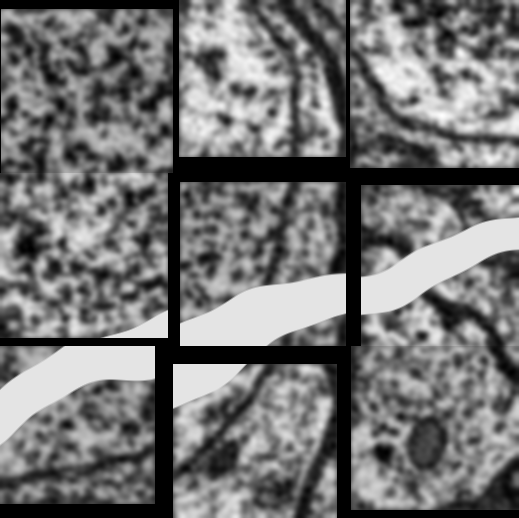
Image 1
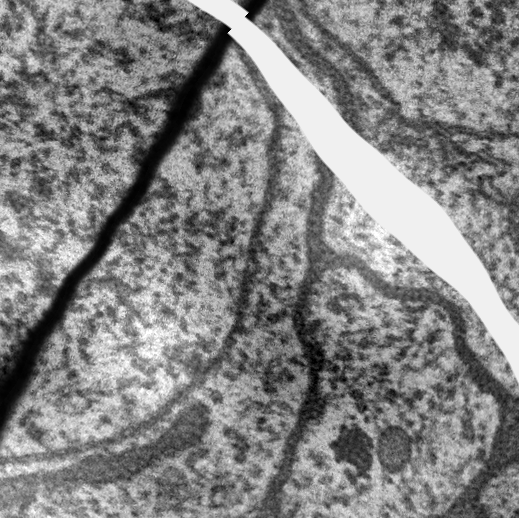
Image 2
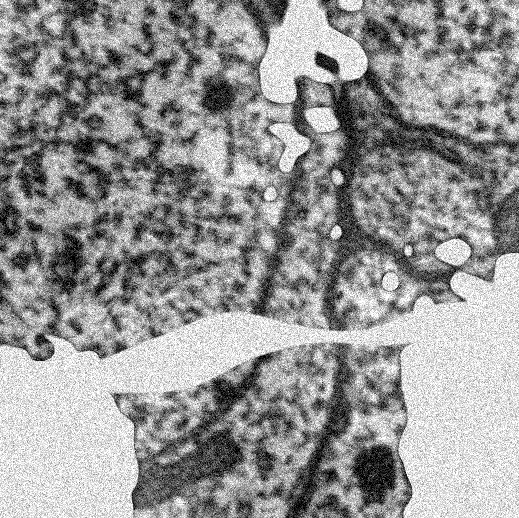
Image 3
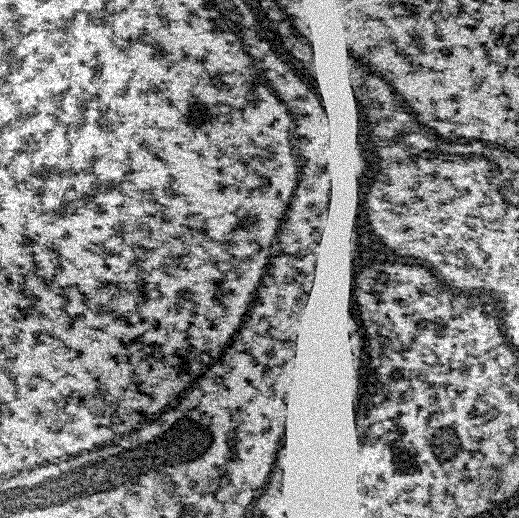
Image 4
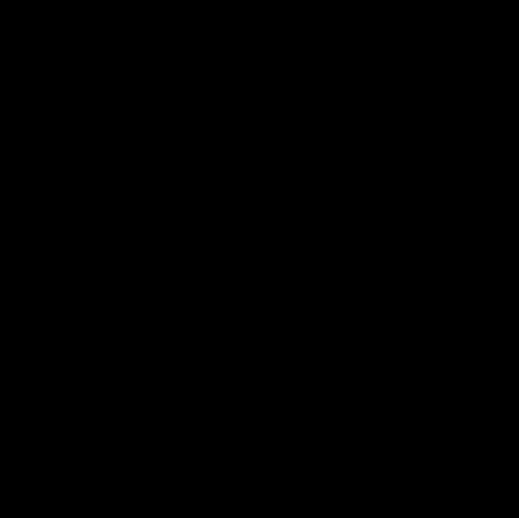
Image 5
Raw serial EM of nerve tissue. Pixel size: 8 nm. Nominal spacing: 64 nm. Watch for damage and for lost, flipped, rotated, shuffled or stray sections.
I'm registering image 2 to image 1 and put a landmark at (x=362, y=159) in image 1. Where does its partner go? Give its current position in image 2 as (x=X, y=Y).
(x=339, y=198)

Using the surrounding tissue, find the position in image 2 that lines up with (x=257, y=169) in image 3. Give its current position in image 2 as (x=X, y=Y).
(x=225, y=194)

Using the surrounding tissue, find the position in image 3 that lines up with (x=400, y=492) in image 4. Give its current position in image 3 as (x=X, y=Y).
(x=372, y=515)

